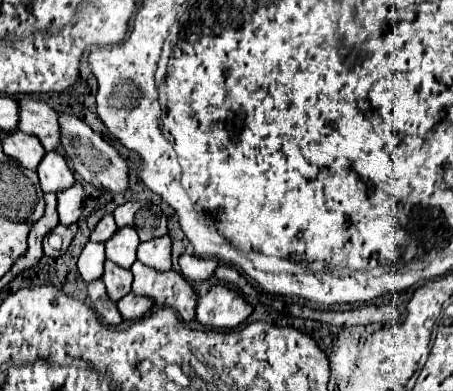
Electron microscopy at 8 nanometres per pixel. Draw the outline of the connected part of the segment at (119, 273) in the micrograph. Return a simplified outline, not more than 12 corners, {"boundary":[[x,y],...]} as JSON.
{"boundary":[[104,263],[102,281],[116,303],[130,293],[132,273]]}

